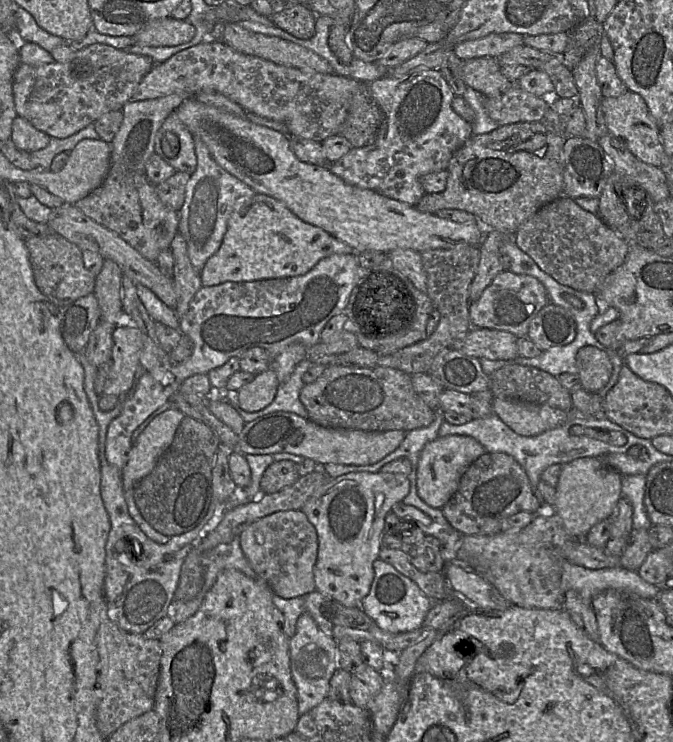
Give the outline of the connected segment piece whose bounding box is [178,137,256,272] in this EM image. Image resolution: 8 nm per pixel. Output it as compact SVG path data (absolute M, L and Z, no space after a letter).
M193 139L197 167L186 184L184 204L178 213L179 232L187 243L189 260L200 272L207 260L219 250L232 212L237 209L237 205L254 196L256 192L219 166L201 139Z

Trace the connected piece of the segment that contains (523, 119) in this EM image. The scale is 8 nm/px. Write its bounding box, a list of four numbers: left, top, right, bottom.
[484,85,550,126]

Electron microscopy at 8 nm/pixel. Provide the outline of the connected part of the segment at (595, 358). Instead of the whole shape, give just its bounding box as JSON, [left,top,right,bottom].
[576,346,612,393]

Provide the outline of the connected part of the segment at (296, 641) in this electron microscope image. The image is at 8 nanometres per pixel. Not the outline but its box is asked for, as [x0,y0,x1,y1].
[289,611,338,714]

